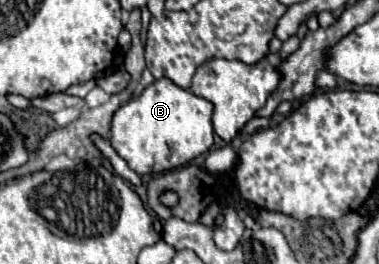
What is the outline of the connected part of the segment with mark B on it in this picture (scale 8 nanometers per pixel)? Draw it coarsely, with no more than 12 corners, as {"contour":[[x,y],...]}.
{"contour":[[160,78],[114,112],[136,174],[212,148],[208,100]]}

